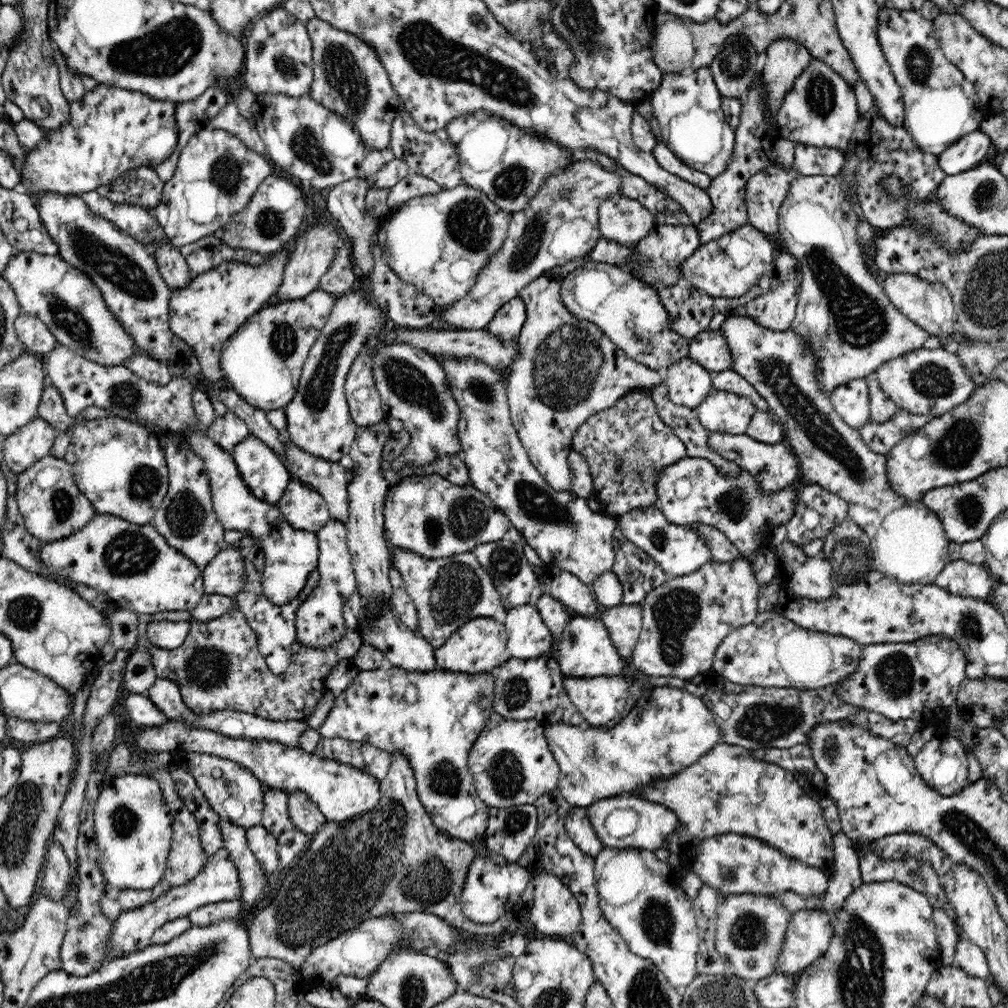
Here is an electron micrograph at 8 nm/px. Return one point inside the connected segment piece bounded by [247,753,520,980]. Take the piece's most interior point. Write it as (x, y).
(392, 860)

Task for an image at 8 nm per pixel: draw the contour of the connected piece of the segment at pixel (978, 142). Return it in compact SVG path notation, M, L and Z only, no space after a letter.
M972 131L960 137L958 142L948 145L940 154L936 154L936 165L946 174L954 175L967 172L985 162L992 143L988 135Z

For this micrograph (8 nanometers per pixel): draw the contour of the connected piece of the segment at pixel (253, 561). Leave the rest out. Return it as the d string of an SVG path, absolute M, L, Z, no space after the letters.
M261 545L246 548L243 554L247 581L244 588L234 597L234 604L240 612L247 618L249 625L256 635L256 646L259 649L259 654L266 661L268 669L272 673L279 675L288 670L292 659L292 645L296 638L296 627L294 627L294 614L296 608L300 606L300 602L304 602L304 598L316 588L318 584L318 576L311 575L304 588L298 592L298 596L286 604L272 604L265 596L262 586L262 572L265 567L264 551L261 550Z

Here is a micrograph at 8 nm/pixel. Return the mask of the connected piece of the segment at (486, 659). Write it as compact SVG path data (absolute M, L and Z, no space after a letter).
M476 617L469 620L456 632L452 632L446 642L438 647L433 650L435 668L452 672L490 673L493 668L499 667L511 658L506 647L504 624L494 617Z

